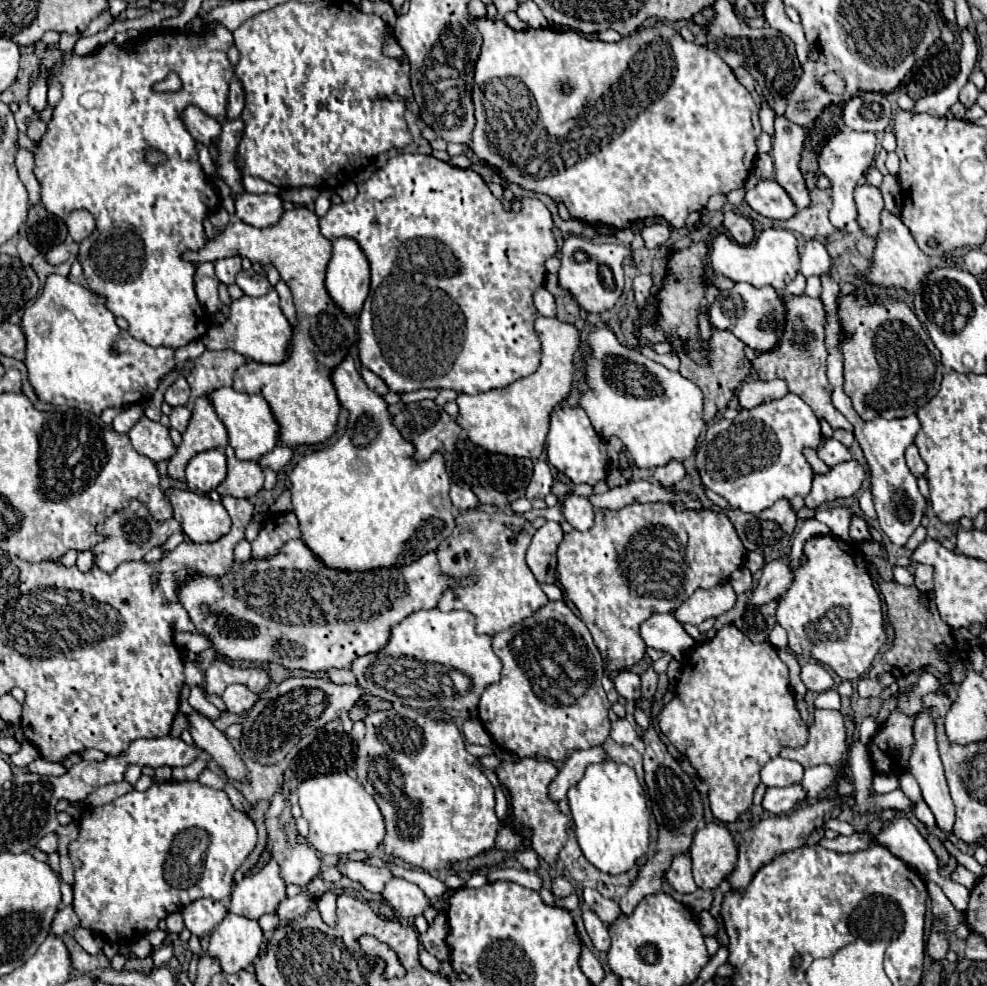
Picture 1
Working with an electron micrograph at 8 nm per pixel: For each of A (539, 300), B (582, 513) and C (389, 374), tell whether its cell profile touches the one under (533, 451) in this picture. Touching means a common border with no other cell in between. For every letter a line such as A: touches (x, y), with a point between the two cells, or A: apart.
A: touches (546, 316)
B: apart
C: touches (519, 377)

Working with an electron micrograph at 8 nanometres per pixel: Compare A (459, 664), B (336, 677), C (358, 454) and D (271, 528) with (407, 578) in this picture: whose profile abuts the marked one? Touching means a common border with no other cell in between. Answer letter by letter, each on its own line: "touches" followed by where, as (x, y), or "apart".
A: touches (389, 633)
B: touches (337, 668)
C: touches (358, 571)
D: touches (277, 551)

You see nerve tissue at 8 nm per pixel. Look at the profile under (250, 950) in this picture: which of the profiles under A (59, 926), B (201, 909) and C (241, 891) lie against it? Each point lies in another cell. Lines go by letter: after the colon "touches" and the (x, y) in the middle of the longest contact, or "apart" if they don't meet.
A: apart
B: touches (216, 925)
C: touches (243, 916)

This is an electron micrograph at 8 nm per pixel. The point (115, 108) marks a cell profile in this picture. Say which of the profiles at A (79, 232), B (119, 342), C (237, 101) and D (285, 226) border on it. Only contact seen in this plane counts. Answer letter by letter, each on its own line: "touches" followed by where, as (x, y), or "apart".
A: touches (92, 217)
B: touches (148, 343)
C: touches (227, 98)
D: touches (192, 249)

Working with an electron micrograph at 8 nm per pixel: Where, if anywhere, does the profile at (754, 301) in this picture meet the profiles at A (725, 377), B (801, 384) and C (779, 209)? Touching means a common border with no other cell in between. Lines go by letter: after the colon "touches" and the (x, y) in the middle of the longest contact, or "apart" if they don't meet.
A: touches (732, 333)
B: touches (781, 327)
C: apart

